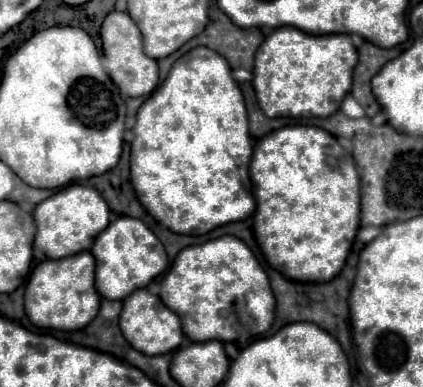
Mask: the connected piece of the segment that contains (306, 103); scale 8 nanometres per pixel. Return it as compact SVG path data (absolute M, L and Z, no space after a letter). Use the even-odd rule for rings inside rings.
M276 28L256 50L254 64L254 90L262 112L268 118L328 118L340 110L344 96L352 88L352 72L358 64L358 52L352 46L348 34L328 34L328 36L310 36L298 28Z

